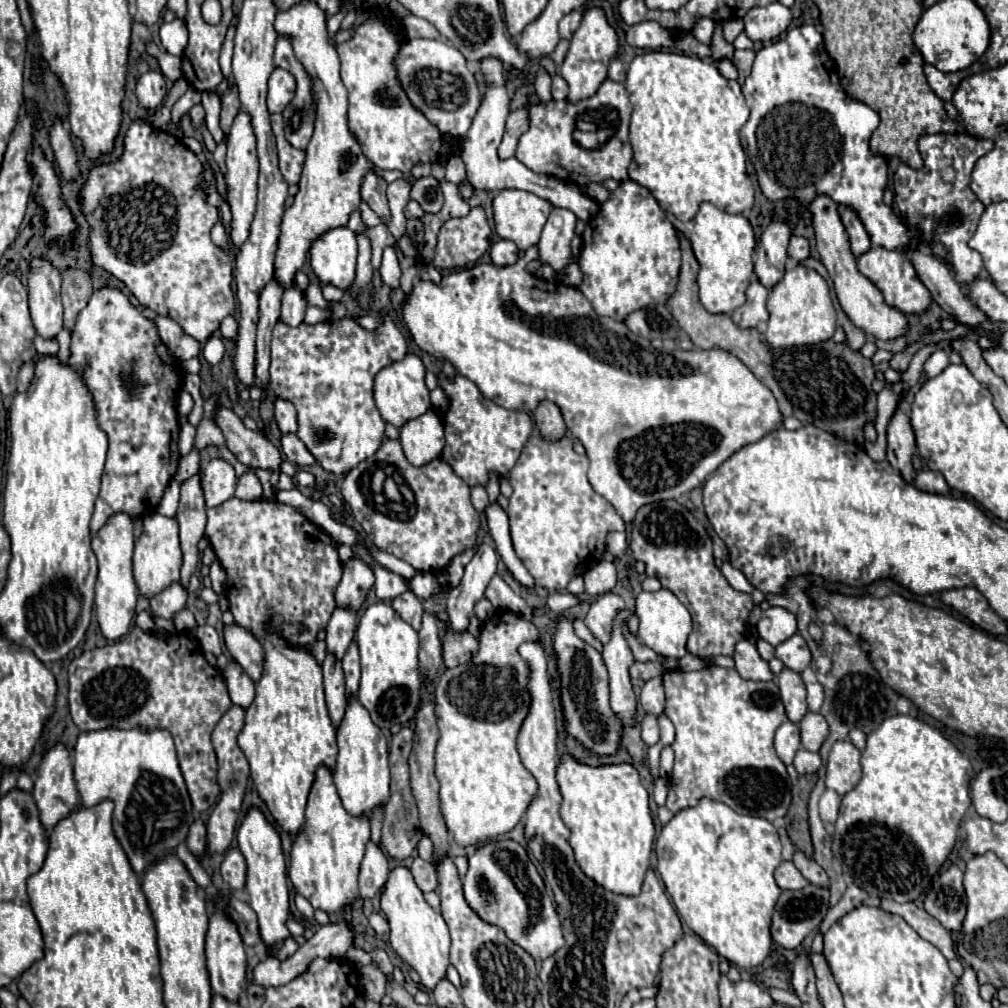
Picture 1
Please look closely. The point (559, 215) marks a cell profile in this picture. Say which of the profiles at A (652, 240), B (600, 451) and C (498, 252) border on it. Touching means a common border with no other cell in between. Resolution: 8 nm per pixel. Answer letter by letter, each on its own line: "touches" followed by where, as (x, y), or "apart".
A: touches (580, 272)
B: touches (569, 285)
C: apart

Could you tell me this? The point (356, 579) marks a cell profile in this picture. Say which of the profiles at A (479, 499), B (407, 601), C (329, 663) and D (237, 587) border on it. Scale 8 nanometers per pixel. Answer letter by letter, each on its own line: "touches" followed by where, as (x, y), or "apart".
A: apart
B: apart
C: apart
D: touches (337, 584)

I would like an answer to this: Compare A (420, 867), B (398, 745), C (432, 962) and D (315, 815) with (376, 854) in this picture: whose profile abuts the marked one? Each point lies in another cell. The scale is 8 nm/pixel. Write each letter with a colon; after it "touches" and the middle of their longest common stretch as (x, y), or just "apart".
A: apart
B: touches (385, 852)
C: touches (386, 879)
D: touches (359, 868)

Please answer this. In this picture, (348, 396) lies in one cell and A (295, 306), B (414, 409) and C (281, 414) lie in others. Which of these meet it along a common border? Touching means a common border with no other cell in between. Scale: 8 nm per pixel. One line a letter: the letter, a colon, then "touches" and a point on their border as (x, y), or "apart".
A: touches (290, 325)
B: touches (373, 384)
C: touches (294, 408)

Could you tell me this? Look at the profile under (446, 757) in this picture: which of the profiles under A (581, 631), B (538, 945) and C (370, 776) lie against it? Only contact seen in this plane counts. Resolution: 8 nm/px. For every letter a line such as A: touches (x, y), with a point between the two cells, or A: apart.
A: apart
B: touches (491, 839)
C: apart

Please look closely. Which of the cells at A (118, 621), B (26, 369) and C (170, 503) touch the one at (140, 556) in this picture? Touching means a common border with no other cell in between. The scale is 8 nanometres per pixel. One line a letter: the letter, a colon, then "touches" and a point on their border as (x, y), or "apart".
A: touches (132, 567)
B: apart
C: touches (164, 515)

